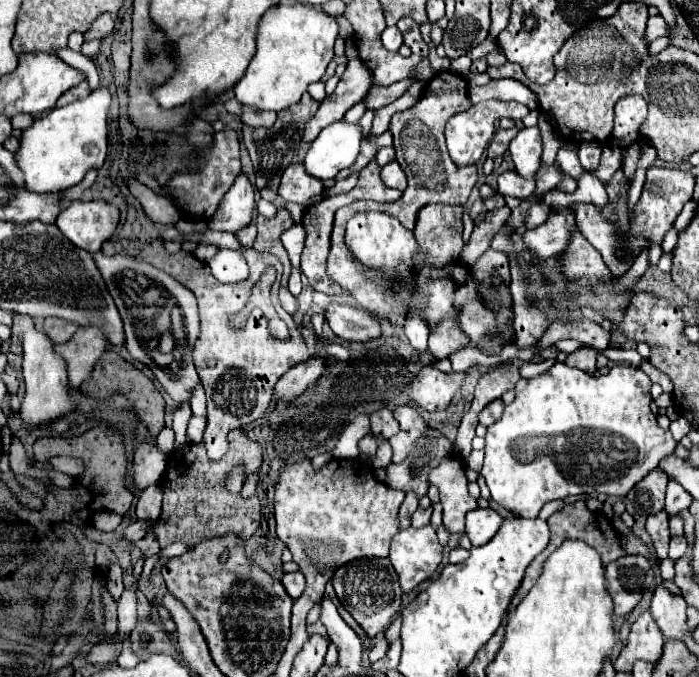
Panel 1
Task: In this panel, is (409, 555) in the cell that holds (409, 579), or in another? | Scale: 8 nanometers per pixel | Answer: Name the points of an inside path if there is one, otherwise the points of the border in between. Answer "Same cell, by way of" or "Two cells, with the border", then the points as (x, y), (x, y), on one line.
Same cell, by way of (407, 566)

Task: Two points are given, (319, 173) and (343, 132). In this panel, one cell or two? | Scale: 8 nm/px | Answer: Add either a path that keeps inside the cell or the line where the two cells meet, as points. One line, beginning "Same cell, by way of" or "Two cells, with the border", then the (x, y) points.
Same cell, by way of (335, 153)

